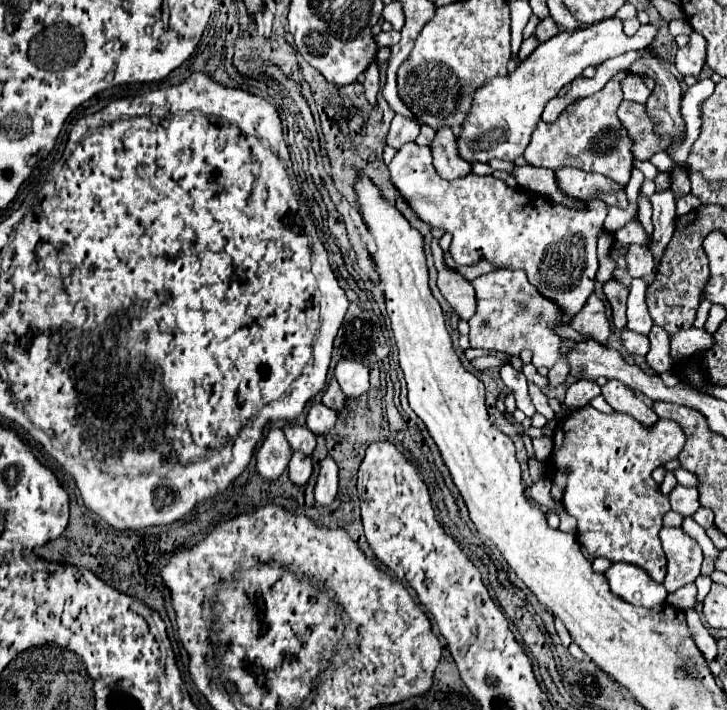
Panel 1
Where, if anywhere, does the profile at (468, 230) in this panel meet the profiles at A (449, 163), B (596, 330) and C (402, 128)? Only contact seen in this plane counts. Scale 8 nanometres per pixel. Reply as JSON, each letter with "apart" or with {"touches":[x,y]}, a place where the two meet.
{"A":{"touches":[438,174]},"B":{"touches":[582,308]},"C":{"touches":[406,143]}}

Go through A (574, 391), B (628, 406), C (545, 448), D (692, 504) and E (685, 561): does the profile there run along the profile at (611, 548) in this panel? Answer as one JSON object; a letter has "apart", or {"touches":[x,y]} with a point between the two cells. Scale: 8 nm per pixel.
{"A":{"touches":[579,408]},"B":{"touches":[635,419]},"C":{"touches":[552,450]},"D":{"touches":[669,502]},"E":{"touches":[663,553]}}

